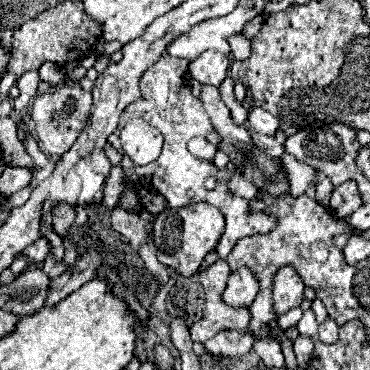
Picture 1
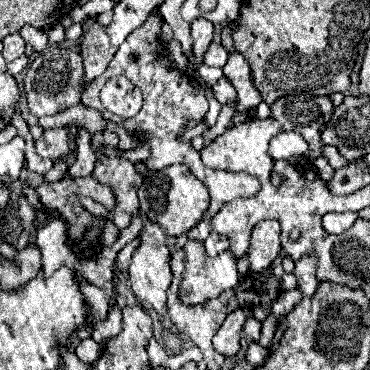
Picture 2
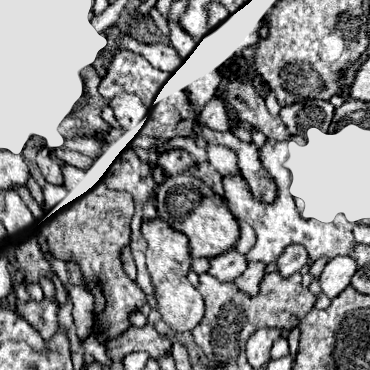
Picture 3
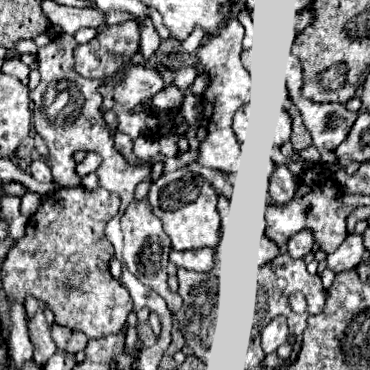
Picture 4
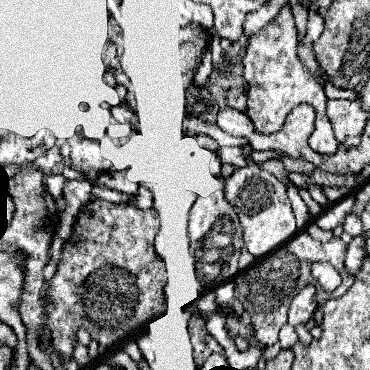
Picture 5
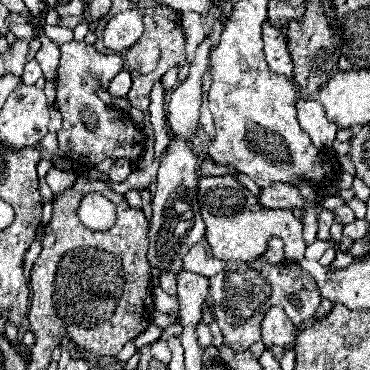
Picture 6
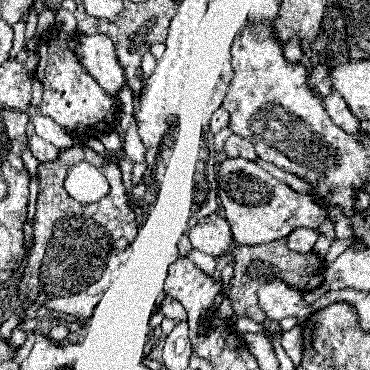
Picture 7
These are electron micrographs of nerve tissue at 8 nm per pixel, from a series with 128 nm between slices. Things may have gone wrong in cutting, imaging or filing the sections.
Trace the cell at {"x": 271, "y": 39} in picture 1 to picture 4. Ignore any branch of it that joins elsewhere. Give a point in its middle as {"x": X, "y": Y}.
{"x": 343, "y": 46}

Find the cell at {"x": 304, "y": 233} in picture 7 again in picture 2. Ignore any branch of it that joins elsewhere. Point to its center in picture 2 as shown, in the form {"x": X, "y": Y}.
{"x": 205, "y": 279}

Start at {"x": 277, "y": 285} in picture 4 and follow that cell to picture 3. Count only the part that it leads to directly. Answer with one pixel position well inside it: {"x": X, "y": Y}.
{"x": 282, "y": 302}

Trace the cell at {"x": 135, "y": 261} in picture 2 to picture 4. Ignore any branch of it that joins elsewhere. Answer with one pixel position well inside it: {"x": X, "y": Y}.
{"x": 145, "y": 251}

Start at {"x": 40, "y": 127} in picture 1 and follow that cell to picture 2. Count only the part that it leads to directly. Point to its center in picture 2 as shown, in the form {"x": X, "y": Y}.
{"x": 55, "y": 81}

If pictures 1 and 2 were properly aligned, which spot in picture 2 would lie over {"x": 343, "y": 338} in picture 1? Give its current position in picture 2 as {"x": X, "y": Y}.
{"x": 316, "y": 304}

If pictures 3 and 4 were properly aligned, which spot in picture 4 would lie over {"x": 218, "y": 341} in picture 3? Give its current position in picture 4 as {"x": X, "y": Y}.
{"x": 193, "y": 331}

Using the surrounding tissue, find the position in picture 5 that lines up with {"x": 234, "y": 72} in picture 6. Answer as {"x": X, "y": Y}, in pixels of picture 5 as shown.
{"x": 270, "y": 73}

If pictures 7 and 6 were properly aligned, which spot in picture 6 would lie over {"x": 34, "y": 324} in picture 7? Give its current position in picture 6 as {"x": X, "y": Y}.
{"x": 60, "y": 358}

